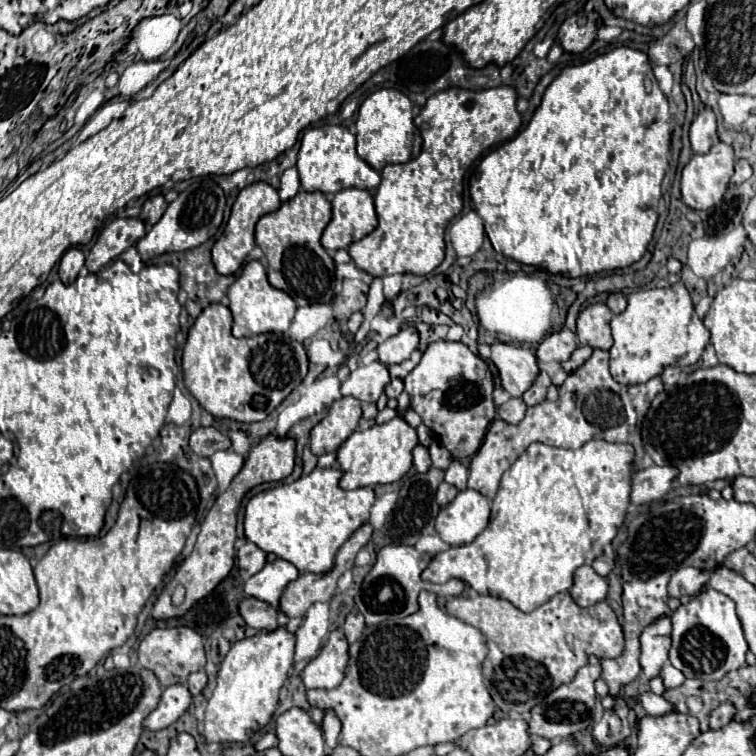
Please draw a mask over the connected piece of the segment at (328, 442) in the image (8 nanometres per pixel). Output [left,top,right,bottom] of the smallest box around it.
[310,396,362,456]

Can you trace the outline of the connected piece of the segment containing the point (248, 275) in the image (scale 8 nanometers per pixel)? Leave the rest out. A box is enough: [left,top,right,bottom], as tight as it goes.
[228,260,296,338]

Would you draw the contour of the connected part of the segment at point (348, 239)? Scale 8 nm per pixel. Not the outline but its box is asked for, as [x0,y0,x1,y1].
[322,188,376,252]

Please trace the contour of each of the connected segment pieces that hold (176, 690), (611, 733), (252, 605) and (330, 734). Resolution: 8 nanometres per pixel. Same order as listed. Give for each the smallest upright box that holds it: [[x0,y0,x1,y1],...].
[[144,684,192,730],[592,698,630,748],[240,598,288,630],[322,712,340,748]]

